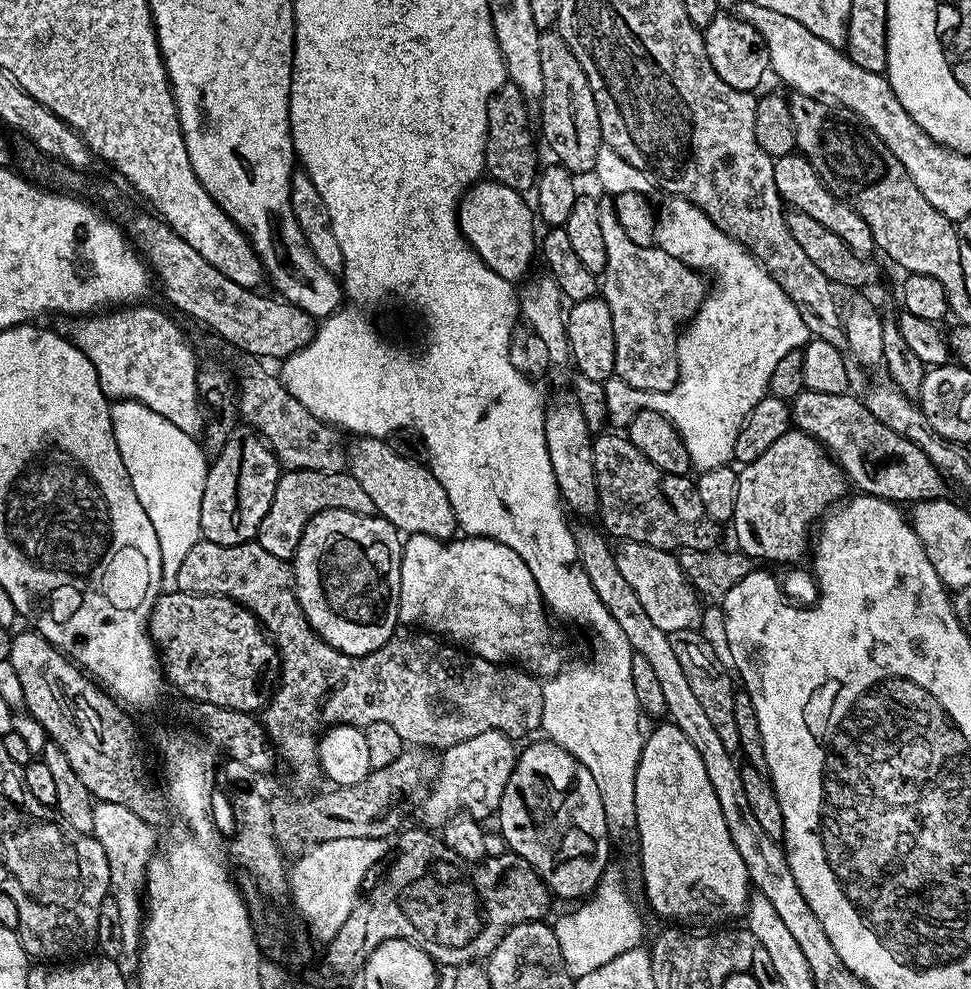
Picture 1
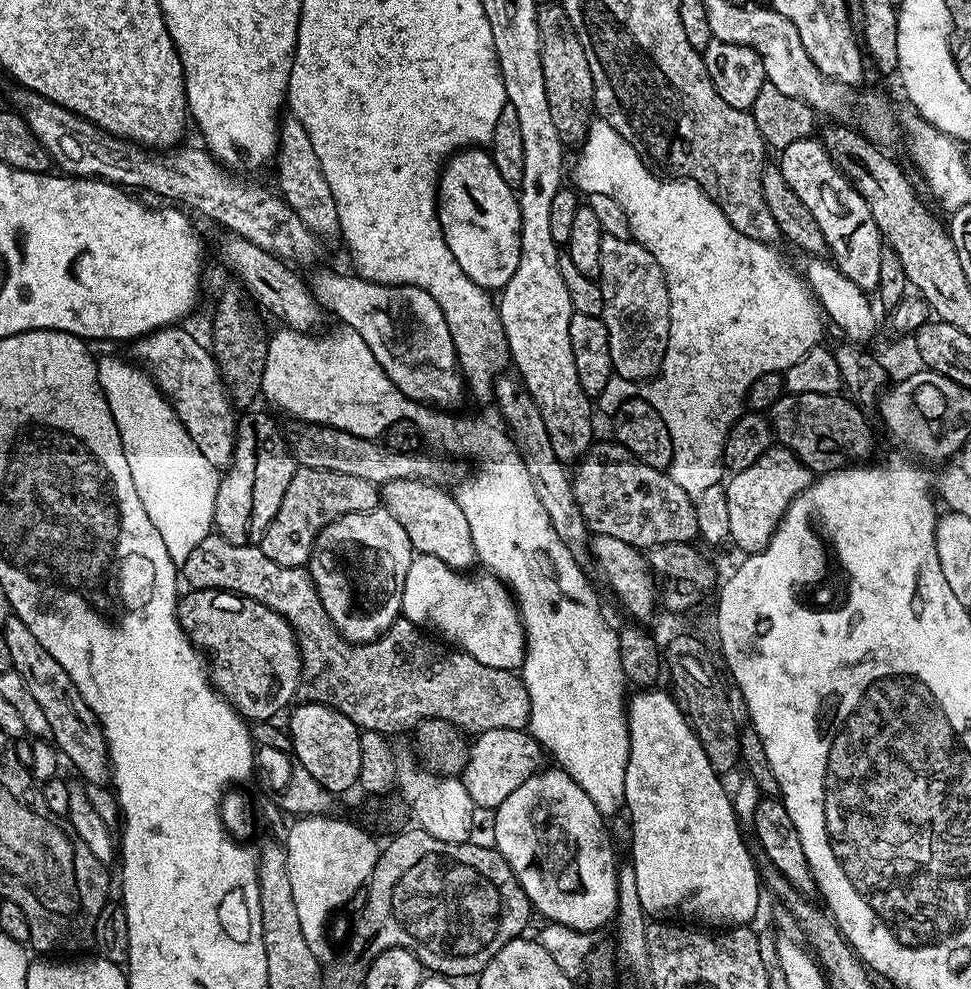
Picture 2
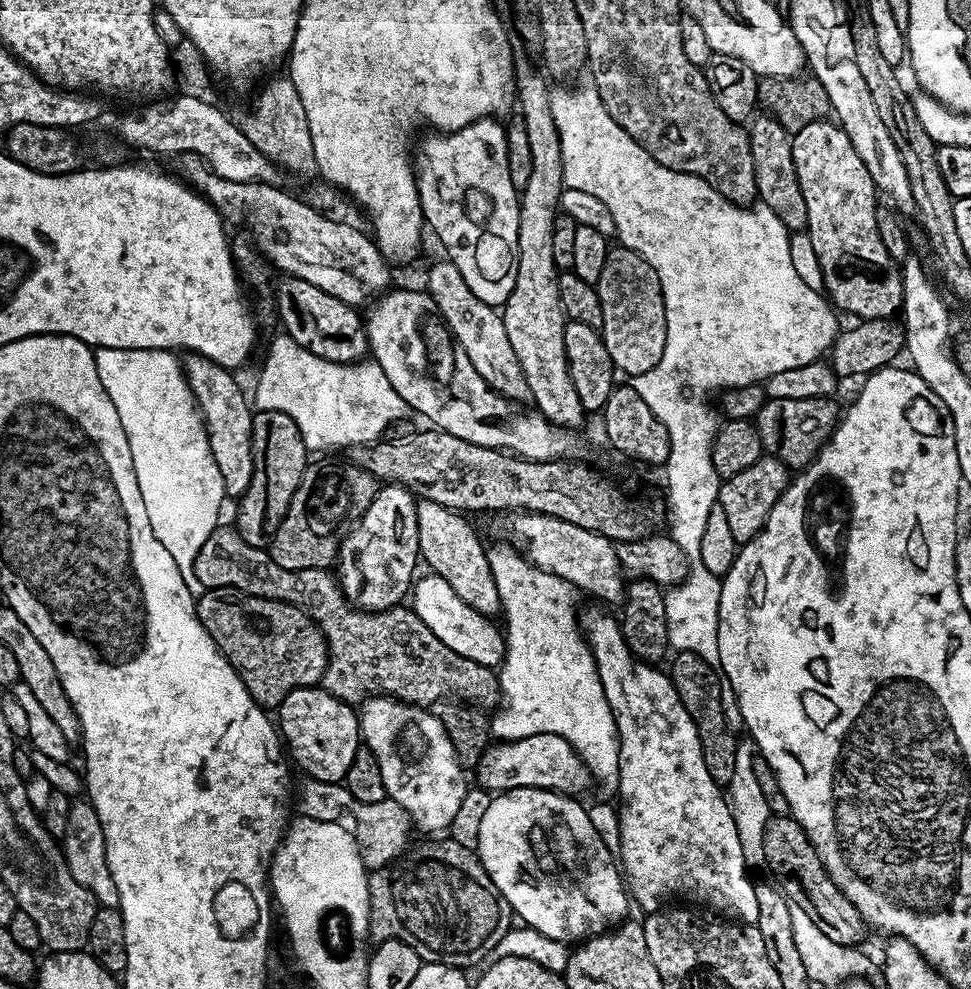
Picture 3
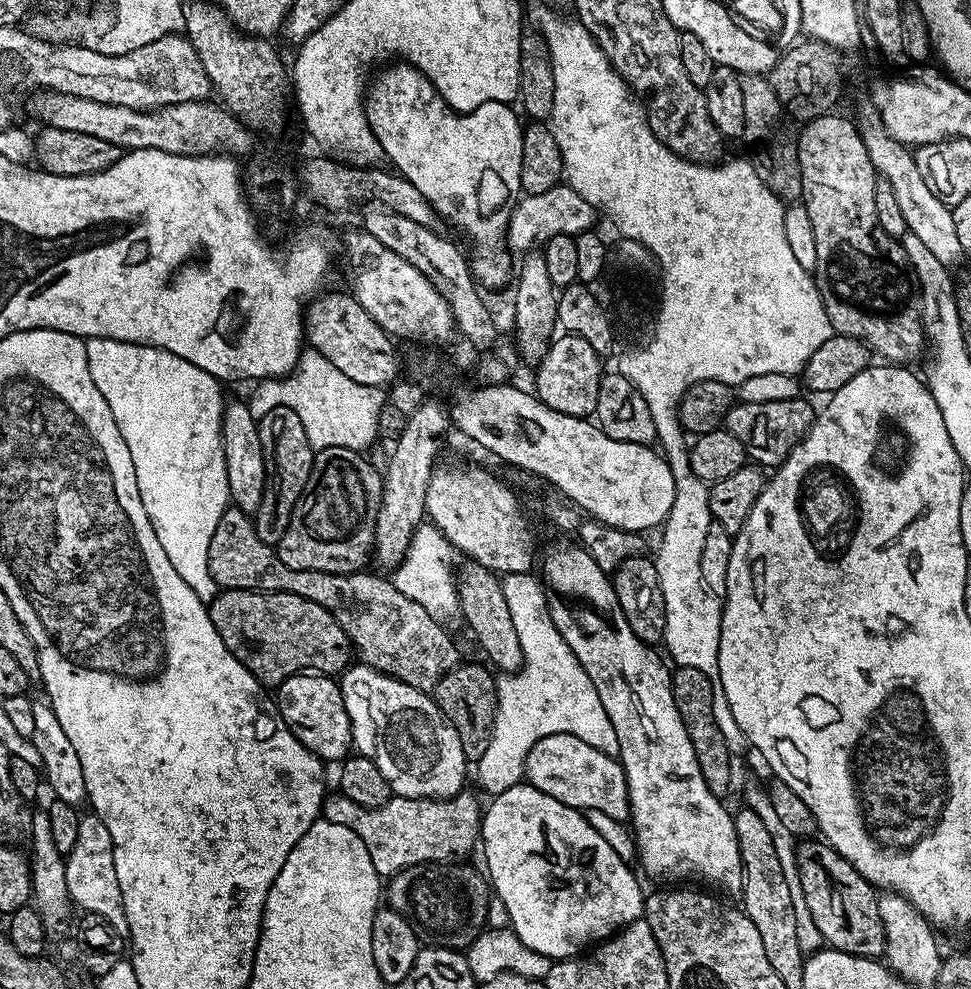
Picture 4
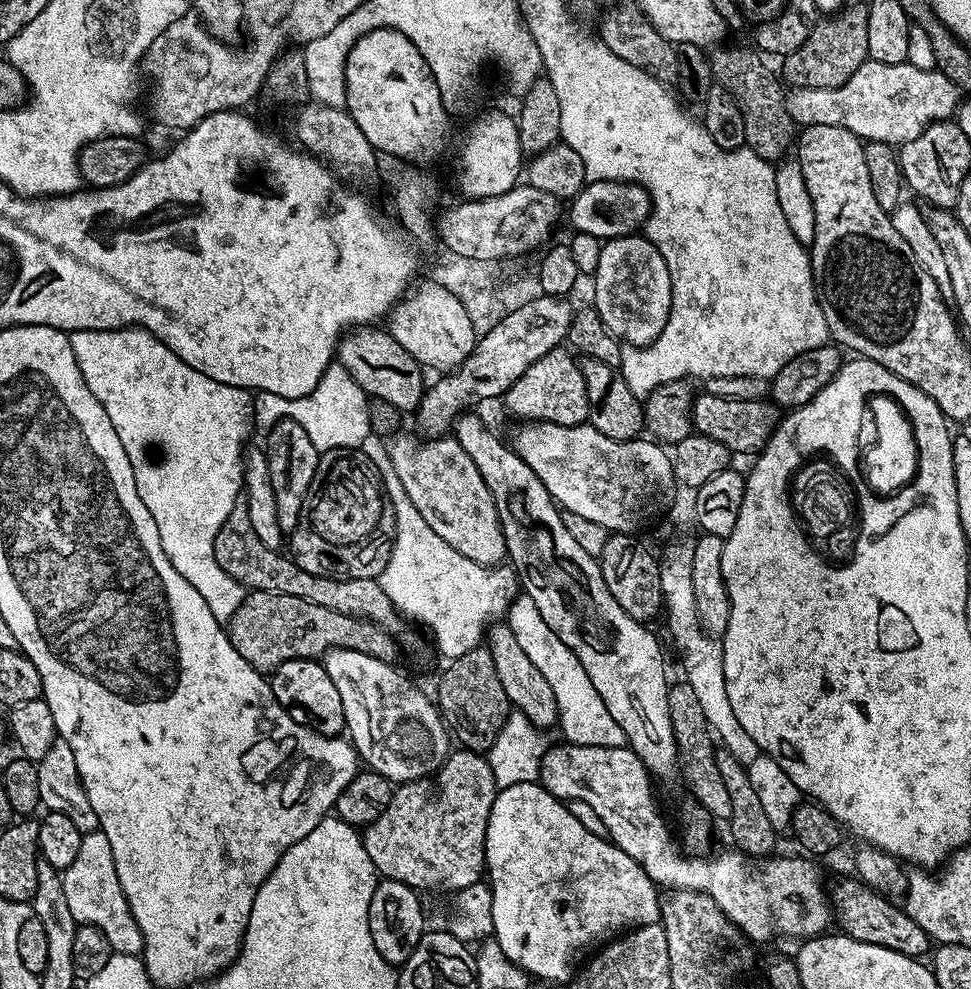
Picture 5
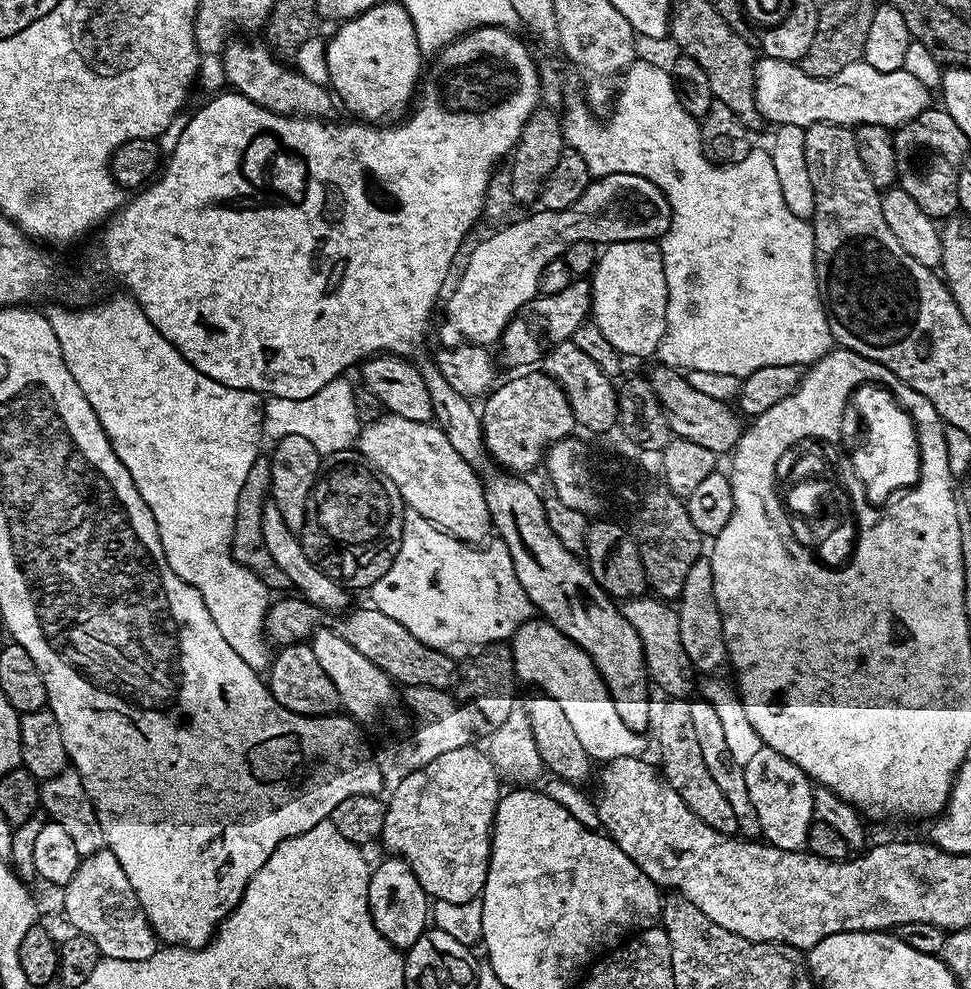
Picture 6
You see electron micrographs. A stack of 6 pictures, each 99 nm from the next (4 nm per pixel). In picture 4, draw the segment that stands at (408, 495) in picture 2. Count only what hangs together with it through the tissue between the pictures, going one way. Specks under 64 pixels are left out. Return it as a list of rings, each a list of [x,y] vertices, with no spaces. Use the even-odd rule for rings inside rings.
[[[473,562],[458,568],[456,593],[460,599],[459,615],[464,616],[476,644],[488,655],[487,663],[501,673],[519,672],[524,665],[522,642],[518,642],[518,634],[514,630],[514,621],[510,618],[510,606],[506,606],[506,594],[501,577],[491,572],[486,566]]]

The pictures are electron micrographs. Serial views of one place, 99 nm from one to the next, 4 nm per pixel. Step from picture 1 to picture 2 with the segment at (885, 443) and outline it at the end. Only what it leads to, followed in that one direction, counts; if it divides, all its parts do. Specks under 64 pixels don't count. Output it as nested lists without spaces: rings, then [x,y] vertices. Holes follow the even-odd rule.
[[[788,392],[774,402],[770,410],[770,423],[779,447],[788,448],[814,474],[835,472],[842,462],[860,462],[863,456],[872,452],[872,428],[864,416],[859,404],[853,402],[847,395],[837,394],[794,394]]]

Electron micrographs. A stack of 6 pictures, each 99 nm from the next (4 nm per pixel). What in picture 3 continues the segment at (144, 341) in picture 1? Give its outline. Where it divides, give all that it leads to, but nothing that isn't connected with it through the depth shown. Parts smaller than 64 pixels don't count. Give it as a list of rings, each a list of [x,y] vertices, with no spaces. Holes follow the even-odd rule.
[[[188,354],[183,357],[182,367],[188,377],[188,385],[194,394],[204,420],[204,429],[210,442],[210,454],[214,454],[214,462],[222,474],[224,495],[228,498],[239,498],[246,494],[250,486],[250,478],[254,474],[254,458],[252,457],[252,418],[253,405],[244,397],[240,384],[229,369],[210,362],[210,358]]]

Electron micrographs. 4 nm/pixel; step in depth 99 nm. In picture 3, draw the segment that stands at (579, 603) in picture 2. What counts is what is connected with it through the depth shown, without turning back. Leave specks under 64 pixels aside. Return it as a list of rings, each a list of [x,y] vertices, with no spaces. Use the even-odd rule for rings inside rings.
[[[280,334],[268,348],[268,357],[256,380],[254,404],[262,412],[278,410],[290,414],[312,454],[327,448],[347,450],[355,444],[379,441],[391,420],[400,420],[410,412],[375,360],[365,358],[354,364],[330,362],[310,354],[310,350],[298,346],[287,334]],[[503,546],[504,548],[488,548],[488,561],[490,562],[490,570],[494,574],[494,586],[498,586],[498,598],[500,599],[500,607],[502,609],[502,620],[508,623],[506,627],[506,647],[504,650],[504,658],[498,668],[500,678],[500,695],[502,703],[499,705],[498,711],[490,720],[490,732],[497,741],[517,740],[518,738],[530,738],[530,734],[558,734],[570,742],[570,746],[574,746],[574,750],[582,758],[582,762],[586,762],[588,769],[592,771],[593,777],[597,781],[600,780],[606,787],[615,789],[620,782],[620,739],[616,733],[616,723],[614,722],[614,714],[610,710],[610,706],[606,702],[606,694],[602,690],[602,682],[596,673],[596,663],[592,657],[592,652],[588,648],[588,642],[585,633],[580,627],[578,619],[578,608],[576,612],[576,596],[577,589],[572,587],[570,582],[566,582],[562,578],[558,578],[554,574],[550,574],[541,568],[535,568],[531,562],[521,556],[515,548],[511,546]]]

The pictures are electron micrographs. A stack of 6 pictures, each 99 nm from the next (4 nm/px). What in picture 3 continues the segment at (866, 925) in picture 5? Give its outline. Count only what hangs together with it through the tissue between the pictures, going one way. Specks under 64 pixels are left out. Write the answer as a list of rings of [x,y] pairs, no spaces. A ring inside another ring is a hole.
[[[773,815],[768,821],[766,829],[765,854],[767,863],[776,867],[782,875],[788,879],[787,887],[792,887],[791,895],[806,914],[810,914],[814,926],[826,934],[826,938],[831,938],[833,942],[839,944],[851,944],[853,946],[863,945],[866,925],[862,914],[850,902],[850,898],[833,880],[833,875],[829,868],[820,860],[820,855],[816,853],[816,847],[810,842],[806,830],[791,815]]]

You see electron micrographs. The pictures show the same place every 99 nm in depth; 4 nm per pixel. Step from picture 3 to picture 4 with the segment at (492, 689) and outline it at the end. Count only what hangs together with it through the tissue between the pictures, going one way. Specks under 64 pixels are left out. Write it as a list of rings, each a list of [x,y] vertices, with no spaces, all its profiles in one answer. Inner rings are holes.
[[[235,506],[224,509],[222,518],[218,518],[218,526],[214,526],[214,534],[208,547],[208,569],[214,582],[221,589],[245,588],[255,592],[285,592],[298,594],[302,598],[310,598],[318,602],[346,630],[353,649],[358,653],[359,663],[368,664],[374,670],[384,672],[387,676],[406,682],[406,686],[414,686],[418,690],[431,693],[436,683],[441,680],[451,668],[457,667],[456,644],[448,637],[448,632],[441,621],[436,620],[414,598],[406,598],[402,590],[392,585],[391,579],[382,580],[371,576],[368,570],[342,574],[326,574],[318,570],[290,570],[282,558],[278,558],[275,547],[256,536],[256,525],[249,513]]]

